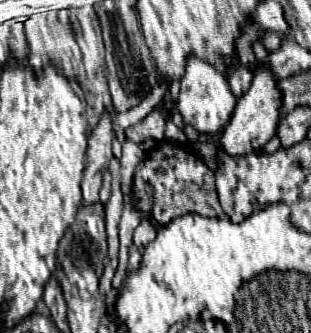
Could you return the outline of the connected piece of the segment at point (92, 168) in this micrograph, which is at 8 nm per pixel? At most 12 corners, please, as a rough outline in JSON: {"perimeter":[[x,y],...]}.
{"perimeter":[[111,115],[89,135],[81,185],[85,205],[99,199],[111,153]]}

